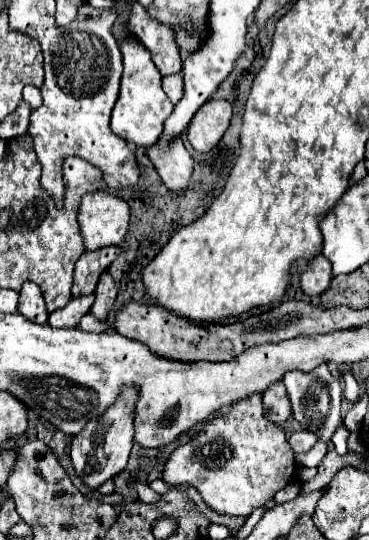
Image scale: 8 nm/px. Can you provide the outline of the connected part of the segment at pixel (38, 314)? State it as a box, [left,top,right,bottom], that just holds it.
[18,281,48,323]

